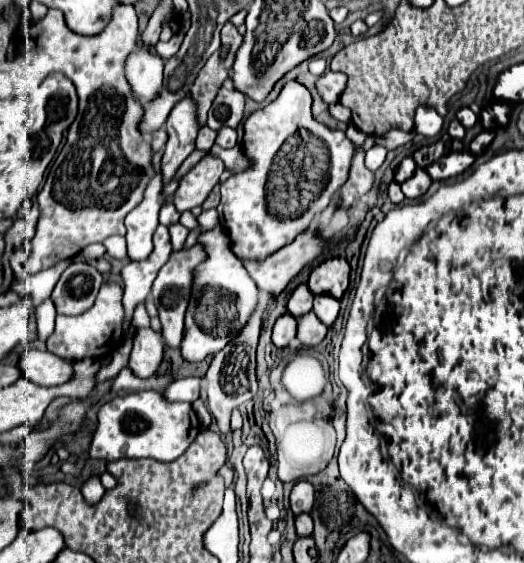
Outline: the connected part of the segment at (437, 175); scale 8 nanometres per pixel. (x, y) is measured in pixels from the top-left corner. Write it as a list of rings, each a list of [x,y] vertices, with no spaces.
[[[452,152],[448,156],[442,156],[438,162],[430,164],[426,172],[432,180],[448,180],[452,176],[462,174],[470,164],[474,162],[474,154],[470,152]]]

